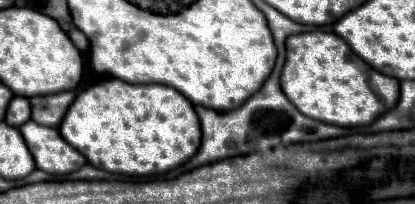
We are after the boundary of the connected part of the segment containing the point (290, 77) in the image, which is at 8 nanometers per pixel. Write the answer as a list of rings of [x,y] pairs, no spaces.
[[[305,32],[287,38],[287,62],[281,74],[285,96],[309,118],[335,126],[369,126],[399,100],[399,80],[365,64],[345,40],[333,32]]]

